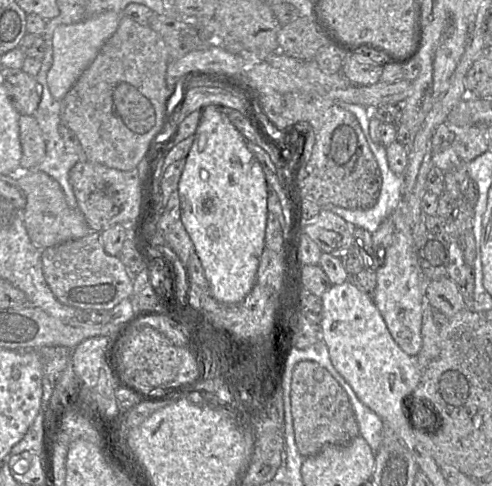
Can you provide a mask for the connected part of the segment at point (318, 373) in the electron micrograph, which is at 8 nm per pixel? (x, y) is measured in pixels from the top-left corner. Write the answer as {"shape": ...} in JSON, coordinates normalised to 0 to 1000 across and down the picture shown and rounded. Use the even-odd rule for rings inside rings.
{"shape":[[[612,743],[598,757],[591,846],[602,918],[616,940],[640,936],[661,916],[701,916],[732,895],[705,809],[667,761],[638,743]]]}

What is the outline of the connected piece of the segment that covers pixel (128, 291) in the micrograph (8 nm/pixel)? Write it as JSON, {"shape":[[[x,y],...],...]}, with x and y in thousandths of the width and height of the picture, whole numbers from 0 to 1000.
{"shape":[[[199,477],[85,512],[85,551],[112,611],[157,636],[226,638],[270,605],[270,570],[240,527],[213,519]]]}

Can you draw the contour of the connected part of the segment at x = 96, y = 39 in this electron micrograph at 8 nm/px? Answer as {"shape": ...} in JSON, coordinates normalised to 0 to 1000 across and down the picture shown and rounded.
{"shape":[[[207,25],[179,41],[118,53],[108,68],[106,136],[96,150],[96,173],[106,198],[124,208],[159,165],[169,146],[191,126],[207,95],[238,62],[246,27]]]}

